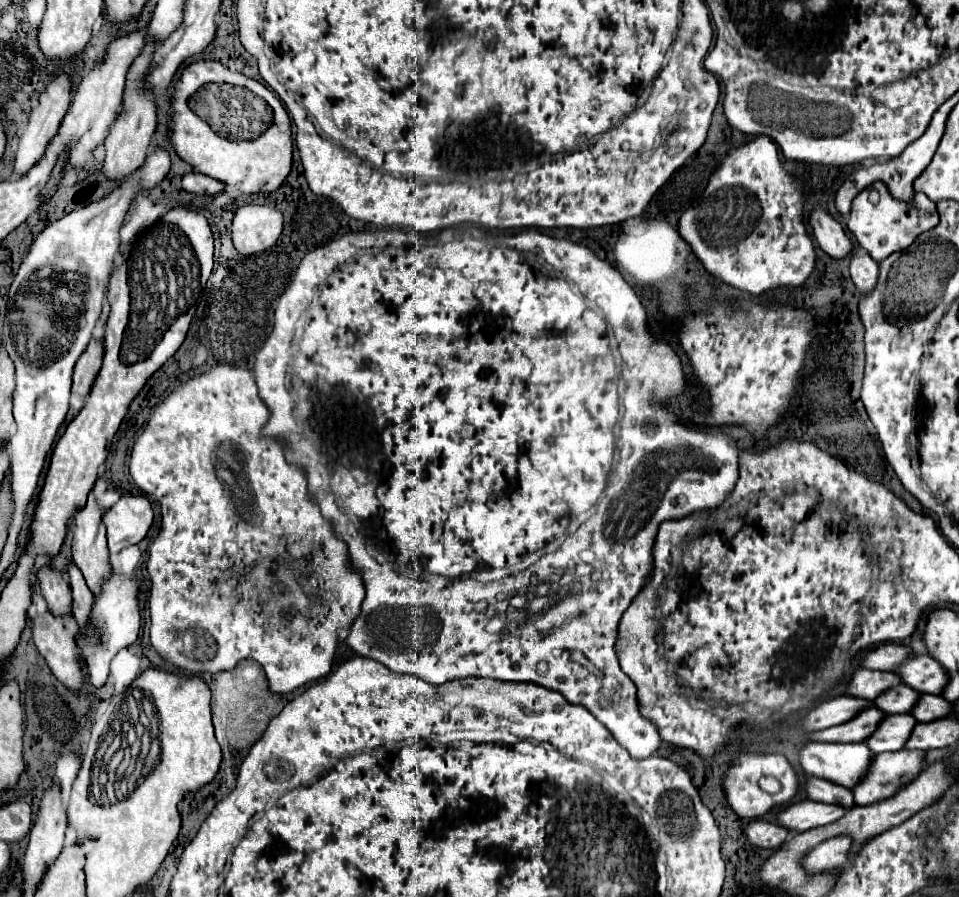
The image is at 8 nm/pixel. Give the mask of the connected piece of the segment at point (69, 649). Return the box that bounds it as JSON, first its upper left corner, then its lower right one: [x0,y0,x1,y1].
[32,611,86,691]

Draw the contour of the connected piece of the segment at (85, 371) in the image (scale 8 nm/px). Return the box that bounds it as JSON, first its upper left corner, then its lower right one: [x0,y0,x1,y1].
[72,341,102,397]

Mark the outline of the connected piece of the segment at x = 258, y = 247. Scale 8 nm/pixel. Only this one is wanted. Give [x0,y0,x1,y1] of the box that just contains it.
[232,205,282,255]

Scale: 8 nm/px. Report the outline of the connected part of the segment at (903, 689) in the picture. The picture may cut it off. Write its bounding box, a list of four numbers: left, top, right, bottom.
[874,685,920,715]

